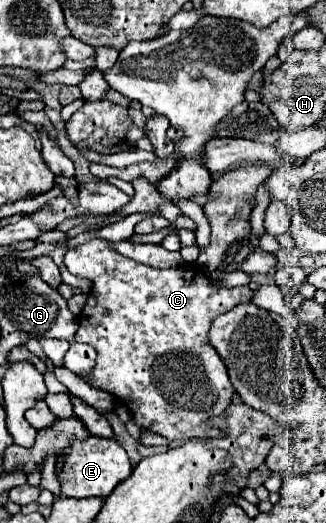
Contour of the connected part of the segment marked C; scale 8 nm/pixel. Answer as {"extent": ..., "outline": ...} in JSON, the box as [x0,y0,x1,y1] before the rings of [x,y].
{"extent":[63,238,253,444],"outline":[[[93,238],[77,248],[67,250],[63,262],[71,274],[89,278],[93,282],[89,298],[79,314],[75,340],[89,342],[97,350],[97,364],[87,374],[79,374],[79,378],[93,388],[105,390],[115,396],[131,410],[137,426],[157,432],[169,442],[181,444],[189,438],[217,436],[219,432],[215,428],[209,428],[205,420],[223,414],[223,410],[233,400],[235,388],[227,376],[223,360],[207,342],[207,332],[215,316],[225,314],[237,304],[249,302],[253,290],[249,286],[211,286],[205,274],[199,272],[197,264],[167,270],[139,264],[131,258],[121,256],[117,250],[111,248],[111,242],[103,238]]]}

